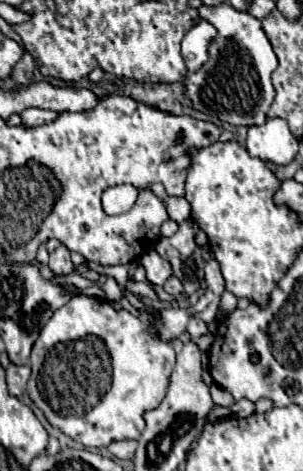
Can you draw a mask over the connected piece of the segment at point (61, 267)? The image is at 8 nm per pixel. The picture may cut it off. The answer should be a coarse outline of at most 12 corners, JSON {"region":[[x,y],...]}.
{"region":[[59,245],[49,267],[55,275],[69,275],[73,271],[71,253]]}

